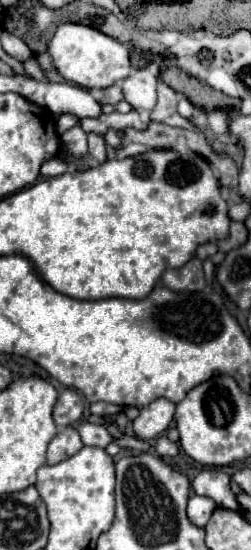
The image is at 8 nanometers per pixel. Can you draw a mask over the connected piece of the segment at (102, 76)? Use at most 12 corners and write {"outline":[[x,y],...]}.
{"outline":[[85,24],[49,42],[57,72],[89,90],[131,72],[129,48]]}

